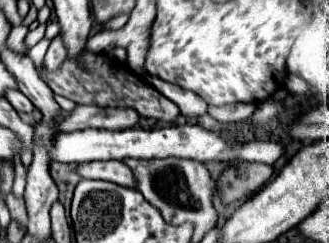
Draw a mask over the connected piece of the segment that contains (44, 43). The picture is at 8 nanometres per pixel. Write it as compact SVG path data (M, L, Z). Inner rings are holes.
M43 38L39 43L37 43L34 47L32 47L29 52L28 56L34 60L34 66L36 67L36 71L38 75L42 74L42 66L43 66L43 60L45 57L45 53L47 52L47 49L49 47L50 41L46 38Z

